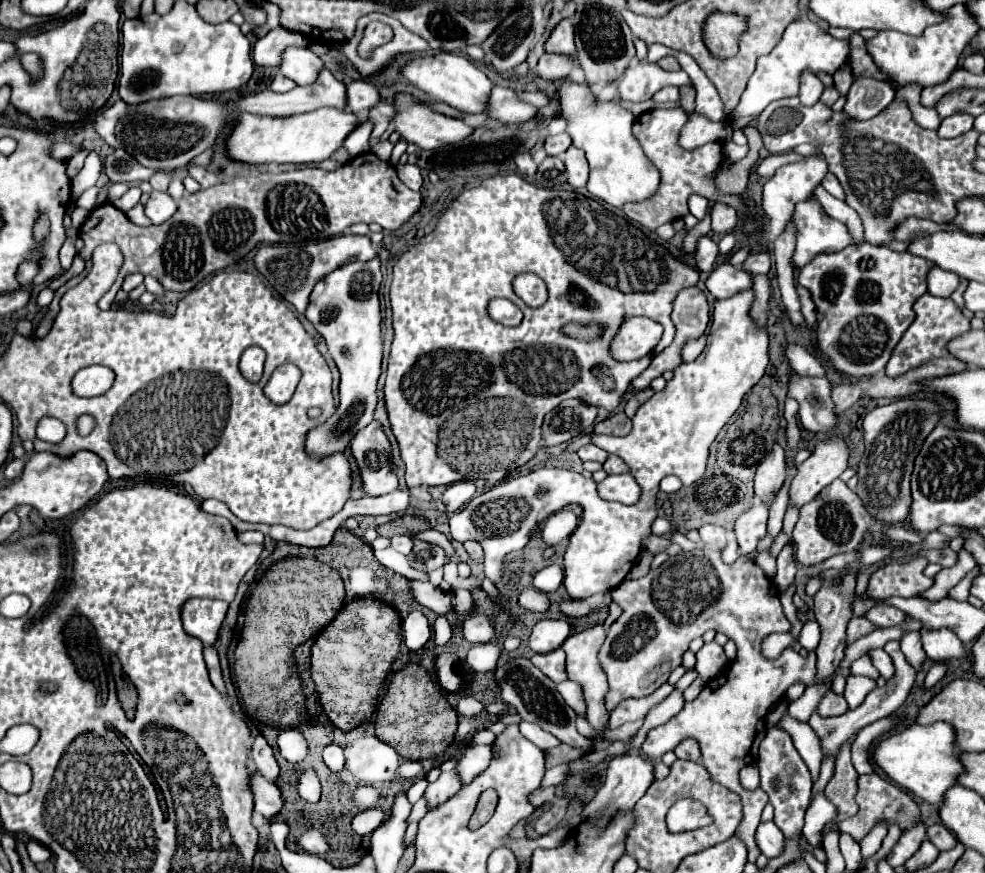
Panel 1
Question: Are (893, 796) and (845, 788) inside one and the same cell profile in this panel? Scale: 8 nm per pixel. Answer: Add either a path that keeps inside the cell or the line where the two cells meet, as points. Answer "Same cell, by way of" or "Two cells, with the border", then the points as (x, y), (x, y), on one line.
Two cells, with the border (838, 830), (836, 824), (840, 823), (840, 820), (853, 818), (859, 812), (859, 806), (857, 805), (855, 795), (856, 780), (860, 776)

